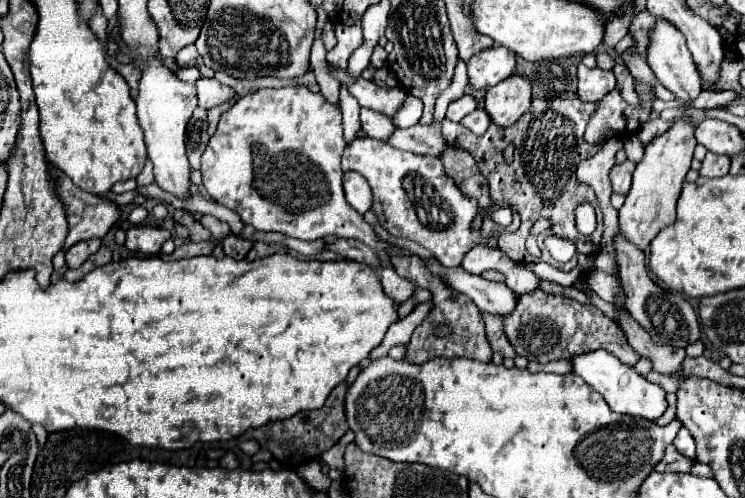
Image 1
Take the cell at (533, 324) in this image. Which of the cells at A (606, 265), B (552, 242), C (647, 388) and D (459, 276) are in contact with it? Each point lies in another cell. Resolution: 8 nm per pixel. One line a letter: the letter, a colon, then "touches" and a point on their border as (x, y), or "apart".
A: apart
B: apart
C: touches (605, 350)
D: touches (513, 309)

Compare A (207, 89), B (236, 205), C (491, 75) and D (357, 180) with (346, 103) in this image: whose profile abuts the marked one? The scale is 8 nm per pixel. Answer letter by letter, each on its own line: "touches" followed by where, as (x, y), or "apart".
A: apart
B: touches (342, 125)
C: apart
D: apart

